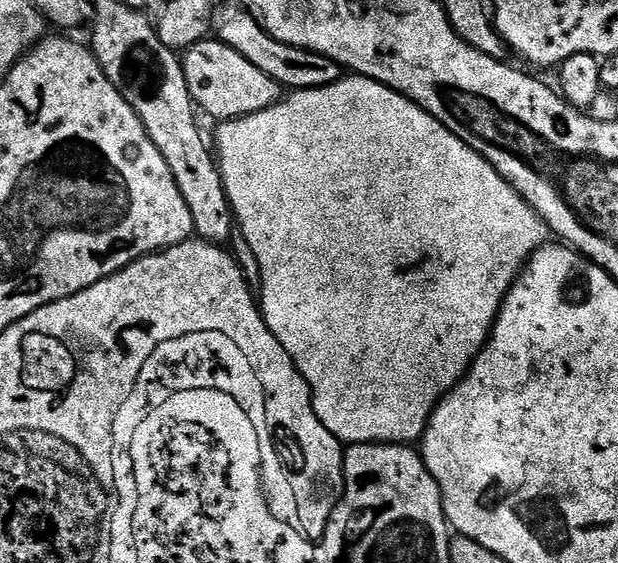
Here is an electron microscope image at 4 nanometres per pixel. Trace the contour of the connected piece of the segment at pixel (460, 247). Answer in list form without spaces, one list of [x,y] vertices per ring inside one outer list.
[[[343,76],[340,77],[338,82],[328,86],[313,88],[312,90],[297,90],[288,93],[286,97],[276,102],[275,105],[265,108],[261,112],[253,112],[243,118],[229,118],[220,121],[218,126],[219,131],[215,134],[213,150],[217,155],[219,174],[223,177],[223,187],[227,193],[228,200],[231,202],[231,213],[235,215],[238,233],[243,233],[243,238],[247,241],[247,246],[251,249],[251,254],[255,257],[256,264],[259,265],[257,298],[261,303],[263,319],[269,328],[269,332],[273,332],[273,336],[277,336],[277,340],[285,348],[285,352],[289,352],[293,364],[299,369],[301,376],[309,384],[313,408],[316,416],[321,420],[321,424],[325,424],[325,428],[329,428],[329,432],[333,432],[333,436],[344,444],[358,444],[361,442],[370,442],[372,444],[382,444],[384,442],[394,442],[396,444],[418,443],[422,439],[424,432],[427,431],[427,421],[431,419],[431,411],[467,374],[467,369],[470,368],[475,357],[482,352],[483,345],[487,342],[487,337],[491,335],[491,329],[495,327],[495,321],[499,315],[500,308],[503,306],[505,296],[510,292],[511,285],[518,278],[520,270],[526,266],[527,261],[539,249],[548,245],[549,231],[545,220],[541,220],[538,212],[502,178],[497,172],[497,168],[493,168],[493,164],[489,164],[489,160],[485,160],[485,156],[473,152],[473,148],[469,148],[469,144],[465,144],[465,140],[453,136],[453,132],[449,132],[449,128],[445,128],[445,124],[438,122],[432,114],[425,112],[415,102],[411,102],[404,94],[399,94],[397,91],[389,89],[385,84],[374,82],[372,78]]]

